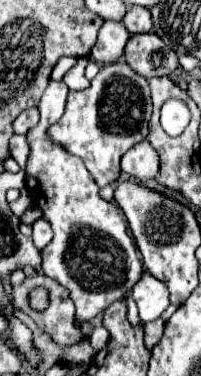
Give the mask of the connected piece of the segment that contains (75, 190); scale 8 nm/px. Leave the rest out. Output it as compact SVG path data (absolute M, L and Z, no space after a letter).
M50 81L40 99L40 123L26 135L32 147L26 165L26 185L54 231L54 239L42 249L42 269L70 291L70 299L76 305L76 323L82 323L104 313L108 305L120 301L134 287L142 273L142 261L122 209L100 197L98 185L80 157L68 155L60 143L48 137L50 125L64 115L66 97L66 83Z

